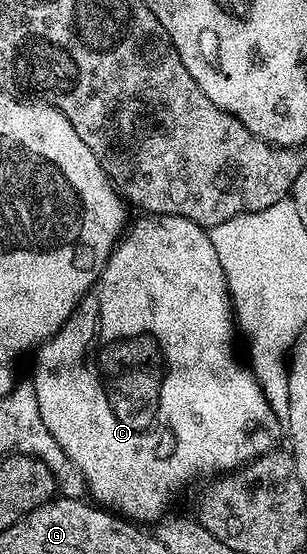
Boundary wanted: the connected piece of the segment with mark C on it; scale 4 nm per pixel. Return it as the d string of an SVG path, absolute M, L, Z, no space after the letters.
M148 215L140 218L144 219L138 220L133 227L131 224L117 239L102 273L96 278L94 286L84 294L84 299L75 313L64 322L56 335L36 348L36 360L32 363L30 382L34 385L38 413L42 413L46 429L50 429L55 441L58 441L58 445L65 451L66 457L83 473L87 494L99 506L119 513L129 520L156 521L169 510L167 507L175 501L176 494L195 475L219 477L273 450L277 446L276 438L279 435L281 438L282 424L275 419L274 409L270 409L270 401L266 401L256 379L252 378L251 370L245 366L242 359L240 364L240 359L236 356L238 328L232 313L232 300L228 297L226 277L222 273L222 261L218 261L218 253L214 253L211 234L186 217Z

